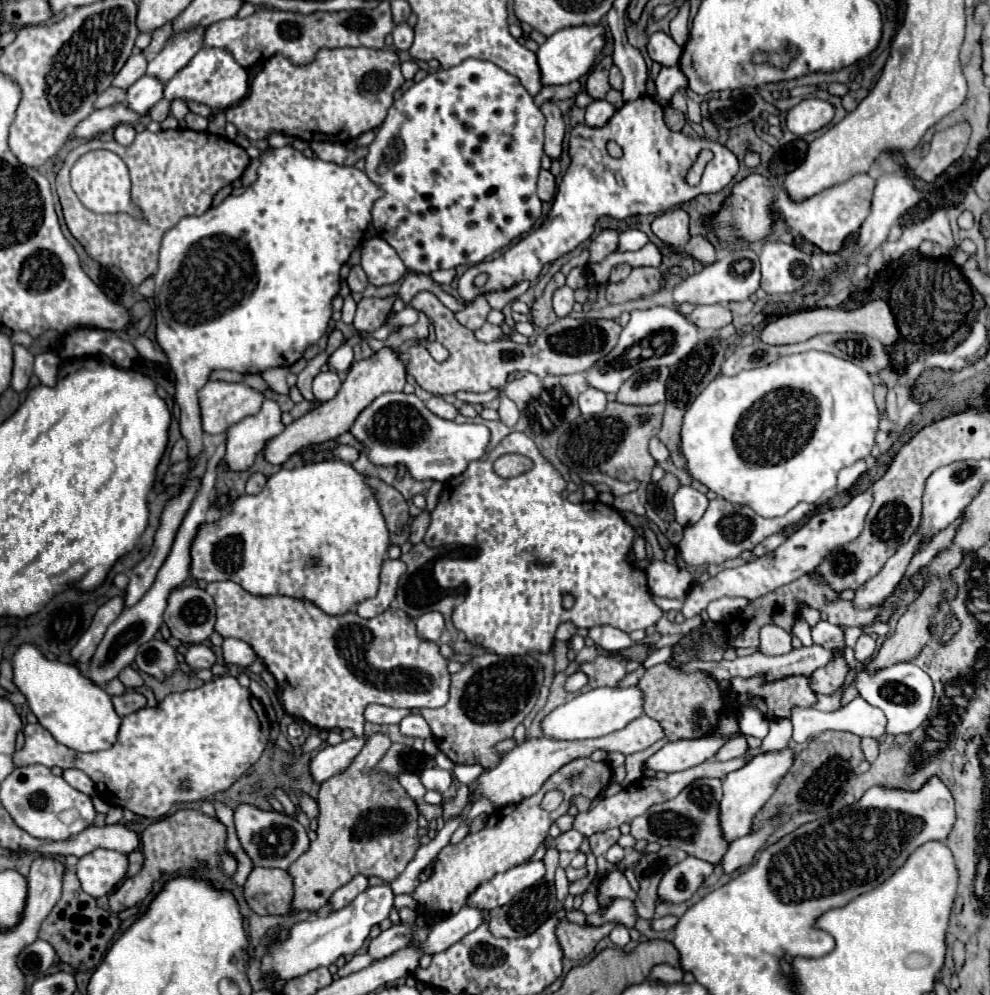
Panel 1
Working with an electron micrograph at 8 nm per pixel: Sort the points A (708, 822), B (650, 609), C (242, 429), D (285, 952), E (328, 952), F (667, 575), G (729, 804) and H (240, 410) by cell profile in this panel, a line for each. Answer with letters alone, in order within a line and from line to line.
A
B
C
D E
F
G
H

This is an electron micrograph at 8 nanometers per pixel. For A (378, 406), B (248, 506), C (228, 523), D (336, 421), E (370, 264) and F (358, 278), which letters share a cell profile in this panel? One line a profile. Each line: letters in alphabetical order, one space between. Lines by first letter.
A
B C
D
E
F

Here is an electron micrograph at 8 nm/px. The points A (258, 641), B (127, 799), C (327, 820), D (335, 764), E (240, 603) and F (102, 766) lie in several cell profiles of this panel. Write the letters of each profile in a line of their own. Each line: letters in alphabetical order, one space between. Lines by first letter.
A E
B F
C
D

